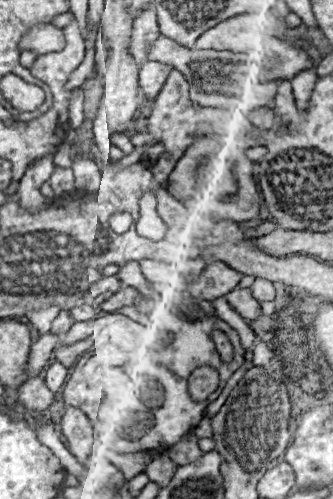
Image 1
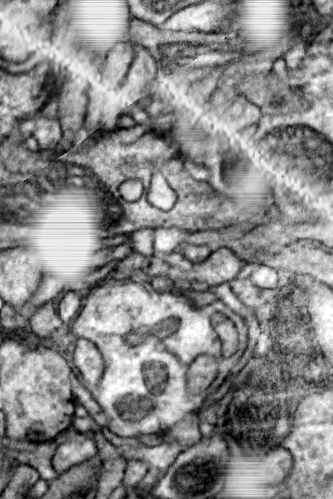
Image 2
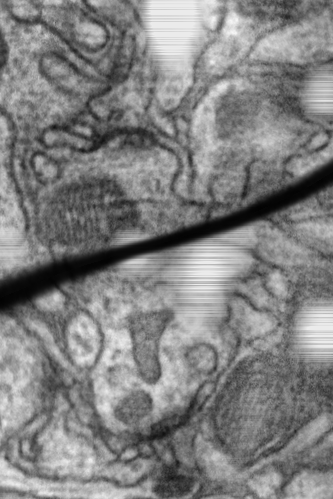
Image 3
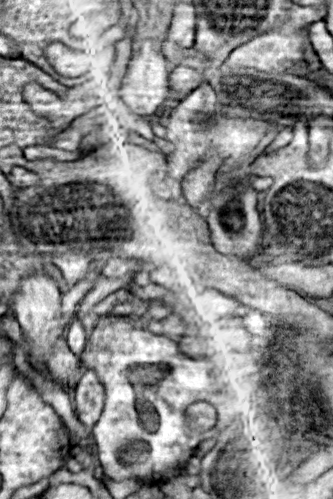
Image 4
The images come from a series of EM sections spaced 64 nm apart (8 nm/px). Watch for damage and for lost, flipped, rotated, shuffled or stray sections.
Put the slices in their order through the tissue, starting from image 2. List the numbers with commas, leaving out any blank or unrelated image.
2, 1, 4, 3

